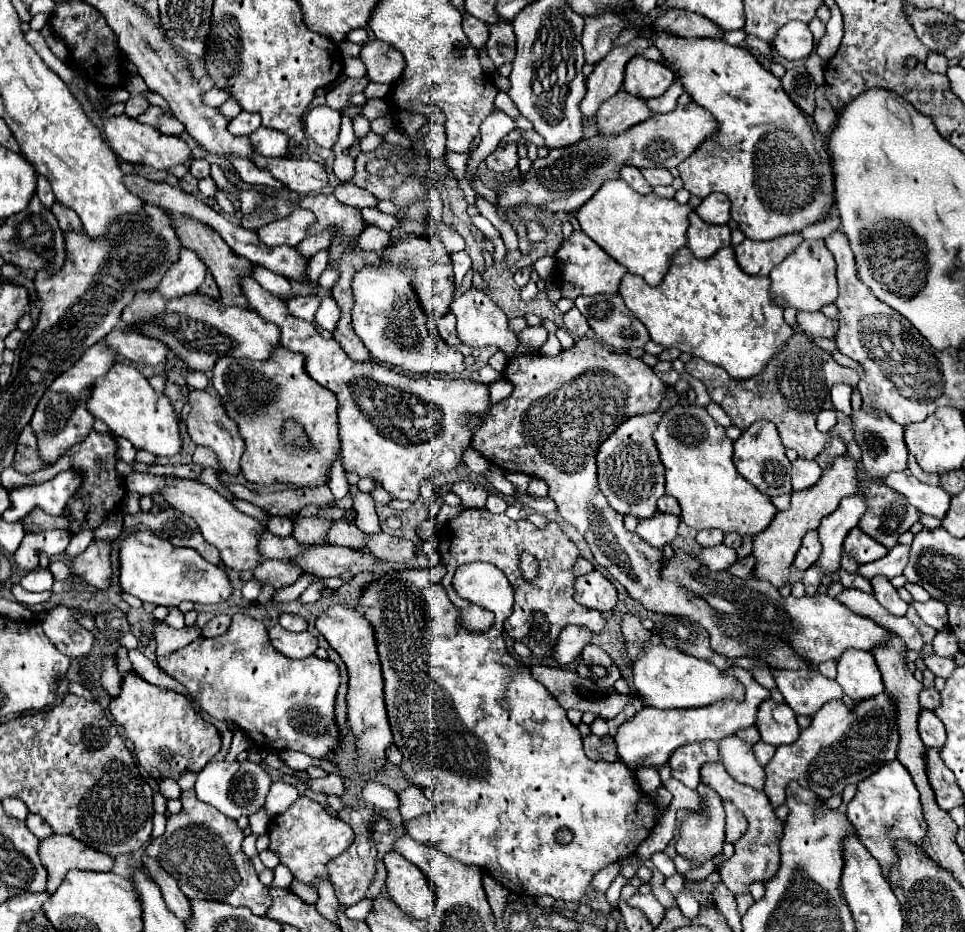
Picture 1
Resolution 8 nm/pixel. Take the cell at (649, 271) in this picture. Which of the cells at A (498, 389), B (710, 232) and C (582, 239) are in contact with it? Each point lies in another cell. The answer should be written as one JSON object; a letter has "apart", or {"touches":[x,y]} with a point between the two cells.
{"A":"apart","B":{"touches":[687,228]},"C":{"touches":[605,251]}}

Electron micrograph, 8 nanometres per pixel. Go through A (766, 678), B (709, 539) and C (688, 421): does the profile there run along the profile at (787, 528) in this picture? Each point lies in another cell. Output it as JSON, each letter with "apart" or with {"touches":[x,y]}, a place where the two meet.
{"A":"apart","B":"apart","C":{"touches":[767,526]}}

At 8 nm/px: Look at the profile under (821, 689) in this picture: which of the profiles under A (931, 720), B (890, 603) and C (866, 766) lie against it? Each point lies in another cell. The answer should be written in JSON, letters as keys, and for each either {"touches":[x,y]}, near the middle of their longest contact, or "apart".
{"A":"apart","B":"apart","C":{"touches":[825,703]}}

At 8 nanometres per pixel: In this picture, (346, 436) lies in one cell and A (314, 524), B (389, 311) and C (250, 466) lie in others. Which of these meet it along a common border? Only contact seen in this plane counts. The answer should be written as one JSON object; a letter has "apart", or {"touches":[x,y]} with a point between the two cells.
{"A":"apart","B":{"touches":[391,367]},"C":{"touches":[317,383]}}

